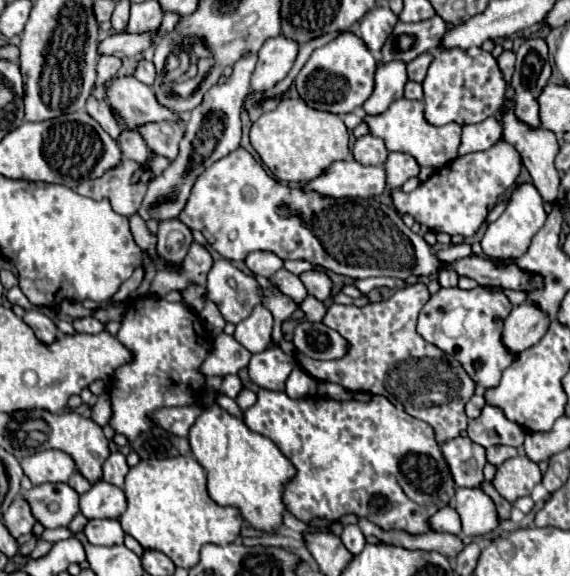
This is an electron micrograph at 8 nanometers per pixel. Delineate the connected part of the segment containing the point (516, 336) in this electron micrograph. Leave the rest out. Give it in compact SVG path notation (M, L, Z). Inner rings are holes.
M524 302L512 308L508 318L504 320L502 344L510 354L520 354L544 336L548 324L550 320L546 320L546 314L540 308L534 308L534 304Z

